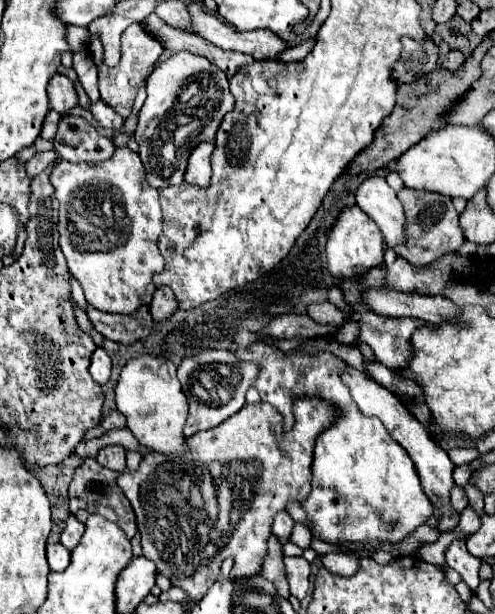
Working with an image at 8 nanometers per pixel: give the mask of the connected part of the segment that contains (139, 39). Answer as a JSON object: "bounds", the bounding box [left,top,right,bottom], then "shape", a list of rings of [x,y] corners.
{"bounds":[89,24,163,118],"shape":[[[131,24],[123,36],[121,36],[121,62],[115,68],[107,68],[103,64],[103,46],[101,40],[97,36],[89,38],[89,52],[91,58],[99,70],[99,92],[101,92],[101,100],[105,104],[109,104],[117,114],[121,114],[123,118],[127,118],[131,114],[133,108],[133,100],[135,94],[143,82],[143,76],[151,70],[151,66],[157,62],[157,58],[163,54],[163,46],[159,44],[159,40],[155,40],[151,34],[147,34],[147,30],[141,24]]]}

